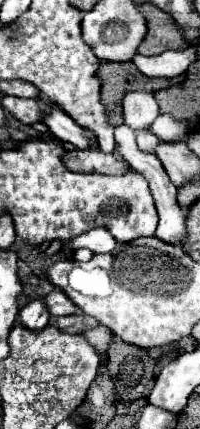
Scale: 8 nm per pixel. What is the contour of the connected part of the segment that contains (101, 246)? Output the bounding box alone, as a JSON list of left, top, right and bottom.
[60,227,118,253]

